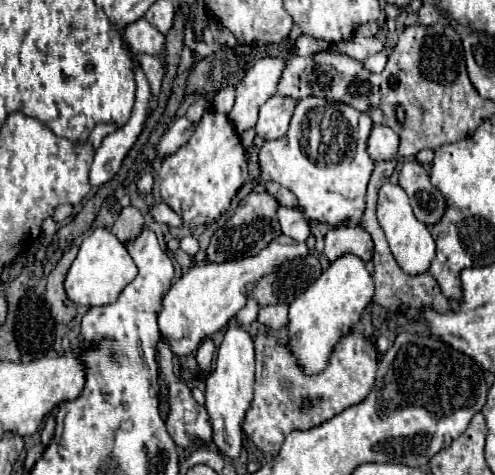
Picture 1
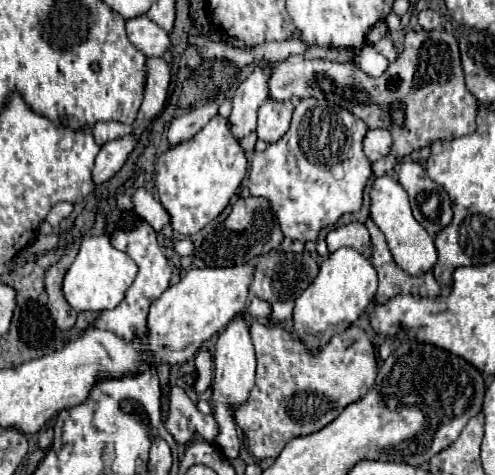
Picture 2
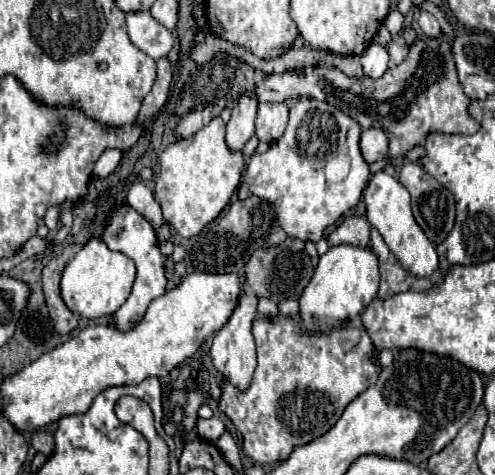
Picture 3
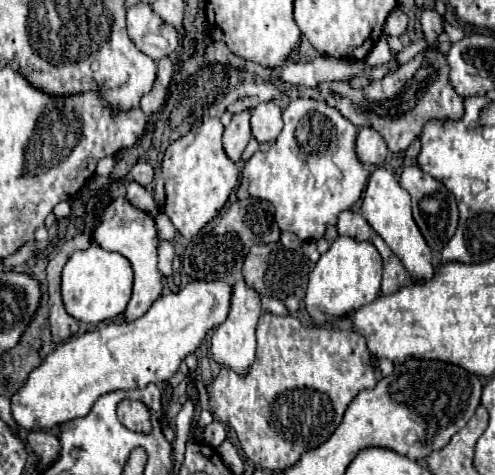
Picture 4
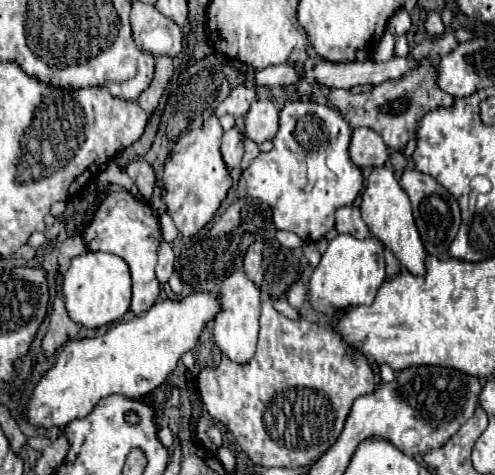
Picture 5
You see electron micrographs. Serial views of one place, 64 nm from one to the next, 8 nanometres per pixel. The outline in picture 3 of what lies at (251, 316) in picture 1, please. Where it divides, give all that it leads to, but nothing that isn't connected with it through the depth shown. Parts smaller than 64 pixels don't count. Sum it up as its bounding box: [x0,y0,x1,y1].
[258,298,278,316]

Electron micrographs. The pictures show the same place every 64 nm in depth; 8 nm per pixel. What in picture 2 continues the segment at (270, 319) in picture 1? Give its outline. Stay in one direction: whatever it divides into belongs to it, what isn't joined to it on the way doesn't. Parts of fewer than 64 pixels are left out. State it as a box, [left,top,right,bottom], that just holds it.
[272,300,294,322]

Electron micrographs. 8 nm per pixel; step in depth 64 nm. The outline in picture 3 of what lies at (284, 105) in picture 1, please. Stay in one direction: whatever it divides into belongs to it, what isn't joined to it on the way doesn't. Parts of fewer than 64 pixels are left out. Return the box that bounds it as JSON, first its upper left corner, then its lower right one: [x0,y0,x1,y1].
[256,104,288,142]

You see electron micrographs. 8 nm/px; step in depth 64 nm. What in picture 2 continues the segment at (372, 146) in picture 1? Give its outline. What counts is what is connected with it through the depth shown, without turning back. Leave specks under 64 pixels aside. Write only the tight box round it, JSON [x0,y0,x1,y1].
[364,128,392,162]

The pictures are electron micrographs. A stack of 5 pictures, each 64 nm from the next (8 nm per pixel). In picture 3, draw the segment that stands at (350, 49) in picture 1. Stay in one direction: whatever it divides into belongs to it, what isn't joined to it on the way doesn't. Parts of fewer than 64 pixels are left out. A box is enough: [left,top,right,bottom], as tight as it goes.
[388,42,410,64]

